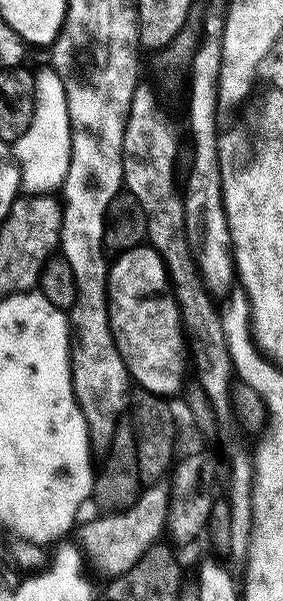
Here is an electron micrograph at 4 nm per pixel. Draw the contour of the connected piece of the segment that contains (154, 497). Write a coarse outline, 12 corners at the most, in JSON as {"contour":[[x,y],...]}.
{"contour":[[168,488],[81,523],[79,551],[121,576],[161,539]]}

